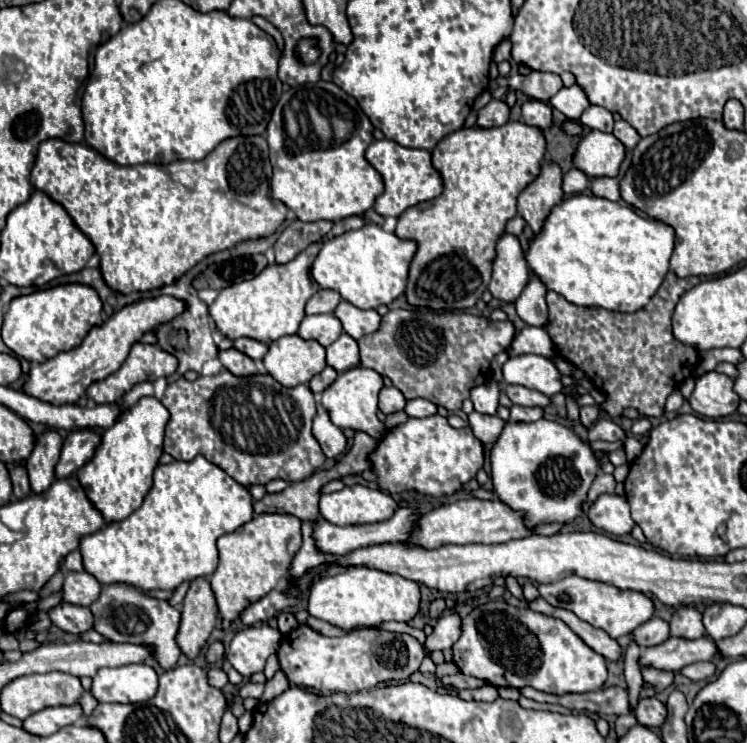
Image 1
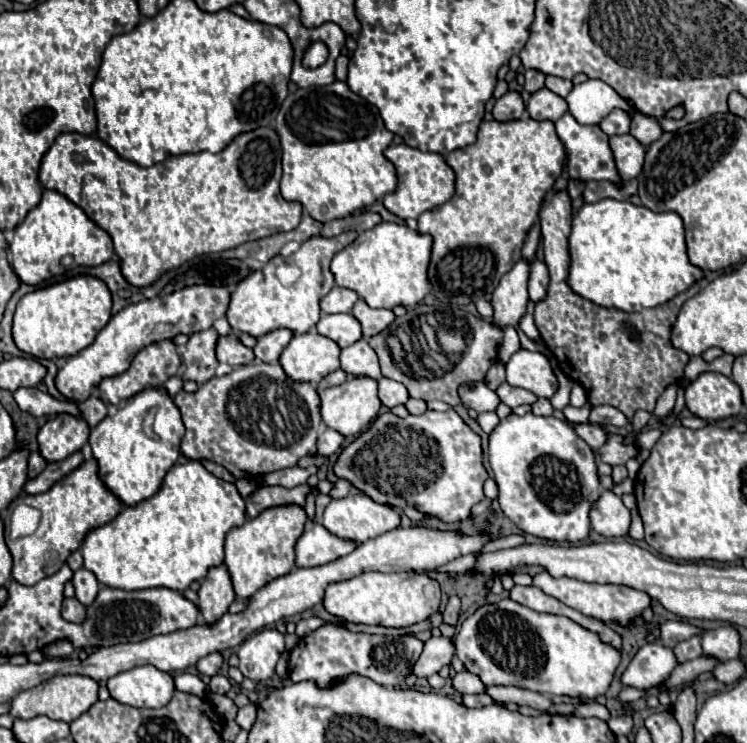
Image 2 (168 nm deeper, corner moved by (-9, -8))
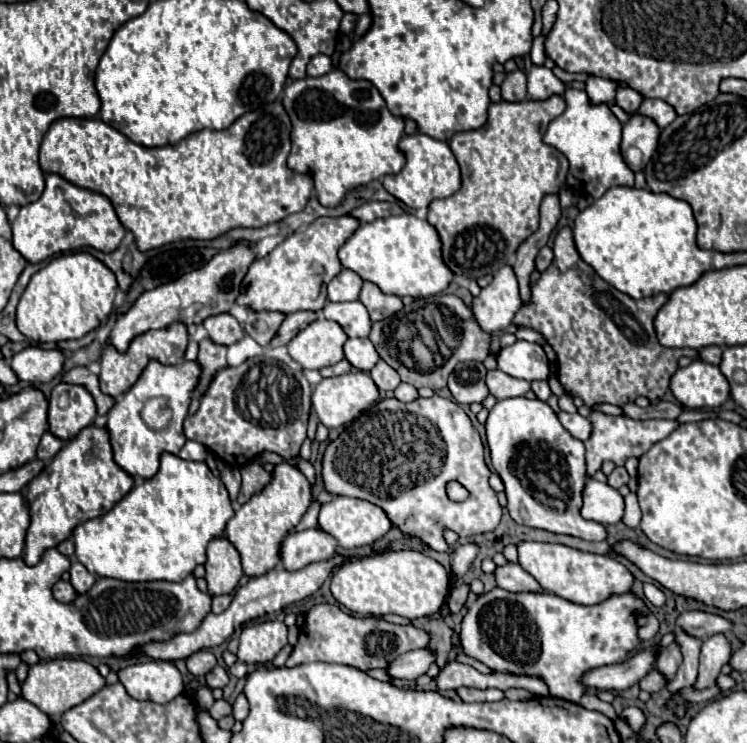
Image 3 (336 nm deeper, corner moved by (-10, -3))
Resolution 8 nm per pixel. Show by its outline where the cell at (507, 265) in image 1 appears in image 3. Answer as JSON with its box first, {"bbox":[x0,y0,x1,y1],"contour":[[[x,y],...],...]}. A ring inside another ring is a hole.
{"bbox":[472,265,522,333],"contour":[[[510,265],[502,267],[492,283],[480,291],[478,297],[474,297],[472,313],[478,321],[478,325],[492,333],[506,329],[512,321],[518,309],[522,307],[520,293],[518,293],[518,279]]]}

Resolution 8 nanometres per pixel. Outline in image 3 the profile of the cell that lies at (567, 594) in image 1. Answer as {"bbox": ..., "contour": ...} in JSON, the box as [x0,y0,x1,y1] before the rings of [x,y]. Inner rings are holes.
{"bbox":[518,541,634,605],"contour":[[[526,541],[518,545],[518,563],[526,569],[546,591],[568,599],[578,605],[598,605],[612,595],[624,595],[632,589],[634,577],[632,573],[616,559],[608,555],[584,553],[578,549],[570,549],[566,545],[554,543],[534,543]]]}

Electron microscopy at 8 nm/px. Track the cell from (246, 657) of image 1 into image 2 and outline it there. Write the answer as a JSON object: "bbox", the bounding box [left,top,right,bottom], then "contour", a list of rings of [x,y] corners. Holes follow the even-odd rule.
{"bbox":[239,628,283,682],"contour":[[[265,628],[239,646],[239,670],[247,678],[263,682],[275,674],[275,664],[283,652],[283,634],[275,628]]]}

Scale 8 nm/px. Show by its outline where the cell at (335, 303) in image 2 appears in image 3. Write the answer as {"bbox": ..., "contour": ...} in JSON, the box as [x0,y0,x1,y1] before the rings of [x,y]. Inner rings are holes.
{"bbox":[328,269,362,301],"contour":[[[342,269],[330,283],[328,283],[328,299],[330,301],[356,301],[362,287],[362,279],[354,275],[354,271]]]}

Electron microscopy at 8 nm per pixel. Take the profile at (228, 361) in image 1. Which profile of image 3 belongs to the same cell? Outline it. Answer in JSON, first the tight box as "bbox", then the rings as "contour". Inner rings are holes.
{"bbox":[204,313,244,345],"contour":[[[228,313],[226,315],[212,315],[210,319],[206,319],[204,327],[208,331],[208,337],[216,345],[234,345],[234,343],[238,343],[238,341],[244,339],[242,327]]]}

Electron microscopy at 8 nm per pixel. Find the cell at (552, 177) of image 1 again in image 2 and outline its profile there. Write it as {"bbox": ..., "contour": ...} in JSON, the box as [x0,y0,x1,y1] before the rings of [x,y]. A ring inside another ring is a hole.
{"bbox":[533,192,699,418],"contour":[[[567,192],[551,194],[549,200],[541,206],[539,218],[541,218],[545,264],[549,266],[551,280],[549,280],[549,286],[547,286],[547,296],[535,304],[533,320],[535,320],[535,326],[537,326],[545,346],[555,354],[555,358],[559,360],[561,370],[571,380],[577,380],[583,386],[591,406],[609,404],[609,406],[619,408],[627,418],[631,418],[633,412],[639,410],[639,408],[647,410],[647,412],[653,412],[655,402],[663,394],[663,390],[669,384],[675,384],[677,380],[683,378],[683,368],[685,368],[689,356],[685,352],[673,348],[673,344],[669,340],[669,332],[671,332],[671,324],[675,322],[675,316],[677,316],[681,304],[689,296],[699,292],[699,284],[691,286],[687,292],[675,296],[673,300],[669,300],[669,302],[665,302],[665,304],[661,304],[657,308],[647,308],[647,310],[641,310],[641,312],[621,312],[617,308],[597,306],[591,300],[585,300],[583,296],[577,296],[567,284],[567,276],[569,276],[567,238],[569,238],[569,232],[571,232],[571,200],[569,200],[569,194]]]}

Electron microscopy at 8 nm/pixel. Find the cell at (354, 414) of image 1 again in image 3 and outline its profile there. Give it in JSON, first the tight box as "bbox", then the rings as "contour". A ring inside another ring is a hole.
{"bbox":[312,371,378,429],"contour":[[[352,371],[352,373],[340,375],[340,377],[322,379],[322,383],[312,393],[312,409],[318,413],[320,421],[328,429],[350,425],[360,413],[364,413],[376,401],[378,401],[378,389],[376,389],[372,377],[364,371]]]}

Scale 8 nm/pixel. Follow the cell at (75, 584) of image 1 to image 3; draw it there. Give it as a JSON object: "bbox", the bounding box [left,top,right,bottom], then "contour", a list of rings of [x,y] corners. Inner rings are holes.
{"bbox":[70,561,96,593],"contour":[[[72,561],[72,567],[70,567],[70,583],[72,583],[72,587],[78,593],[86,593],[96,583],[96,577],[90,571],[86,571],[86,567],[82,563]]]}

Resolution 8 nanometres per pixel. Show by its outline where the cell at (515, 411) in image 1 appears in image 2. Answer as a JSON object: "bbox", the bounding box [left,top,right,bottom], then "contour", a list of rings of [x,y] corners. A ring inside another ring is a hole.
{"bbox":[533,398,553,416],"contour":[[[537,398],[537,402],[533,404],[533,414],[537,414],[537,416],[551,416],[553,414],[553,406],[551,406],[549,398]]]}

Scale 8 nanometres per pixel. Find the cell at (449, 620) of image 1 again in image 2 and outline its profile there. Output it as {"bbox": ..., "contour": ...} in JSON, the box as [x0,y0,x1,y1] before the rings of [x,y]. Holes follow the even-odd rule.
{"bbox":[413,636,455,678],"contour":[[[431,636],[425,642],[425,648],[423,648],[419,660],[413,664],[413,676],[429,678],[431,674],[437,674],[443,666],[451,664],[453,652],[455,652],[455,646],[449,638]]]}

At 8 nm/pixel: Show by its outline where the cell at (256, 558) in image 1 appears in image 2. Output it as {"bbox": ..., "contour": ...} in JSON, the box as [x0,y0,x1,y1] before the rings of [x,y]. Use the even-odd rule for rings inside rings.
{"bbox":[225,504,307,598],"contour":[[[283,504],[263,510],[255,518],[247,518],[245,524],[231,528],[225,538],[225,564],[229,568],[233,590],[241,598],[251,598],[259,588],[277,576],[285,576],[295,568],[295,542],[303,534],[307,514],[303,506]]]}

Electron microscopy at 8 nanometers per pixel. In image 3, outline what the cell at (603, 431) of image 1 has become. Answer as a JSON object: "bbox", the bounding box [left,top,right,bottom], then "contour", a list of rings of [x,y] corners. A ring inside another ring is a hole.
{"bbox":[558,413,592,441],"contour":[[[558,413],[558,419],[560,419],[560,423],[576,437],[576,439],[580,439],[580,441],[586,441],[586,439],[590,439],[590,435],[592,435],[592,423],[586,419],[586,417],[582,417],[580,413],[574,413],[574,415],[570,415],[570,413]]]}

